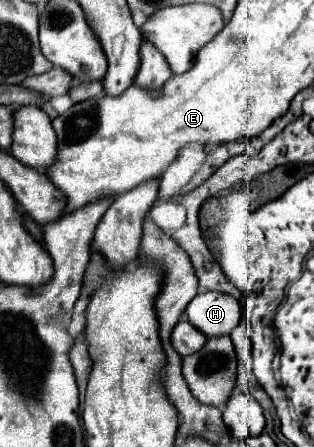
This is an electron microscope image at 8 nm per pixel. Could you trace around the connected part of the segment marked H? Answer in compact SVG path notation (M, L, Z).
M221 292L197 294L185 312L189 322L207 338L231 334L241 318L239 302L233 296Z

